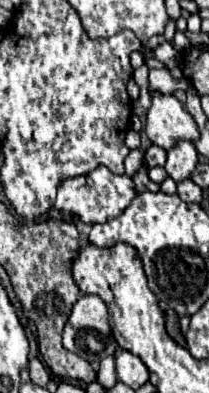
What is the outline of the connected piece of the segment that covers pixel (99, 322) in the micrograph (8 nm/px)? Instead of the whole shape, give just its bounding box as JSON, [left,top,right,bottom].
[64,295,118,363]

